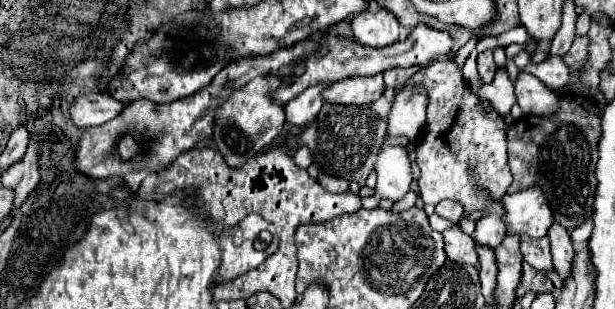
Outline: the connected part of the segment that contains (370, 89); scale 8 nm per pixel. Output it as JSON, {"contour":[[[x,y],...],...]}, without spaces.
{"contour":[[[383,75],[375,77],[349,77],[327,85],[321,91],[325,103],[335,105],[369,105],[381,97],[385,89]]]}

